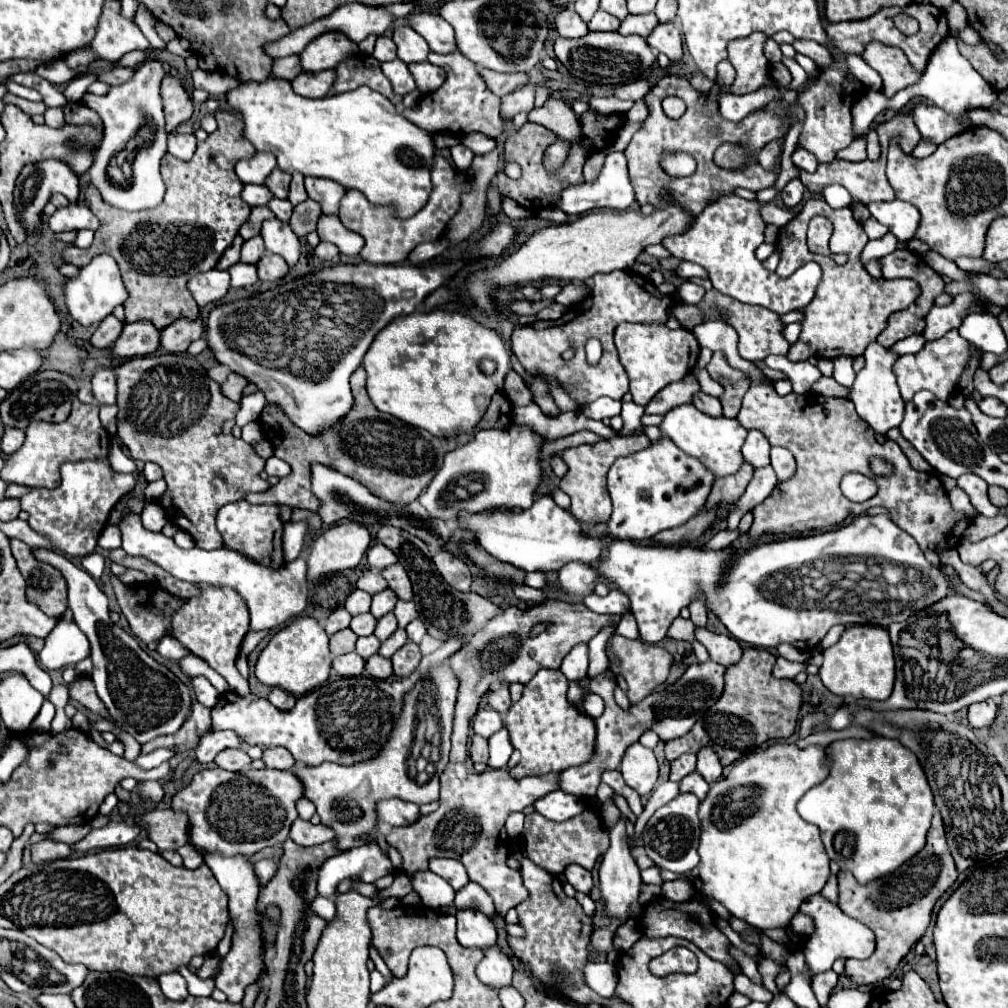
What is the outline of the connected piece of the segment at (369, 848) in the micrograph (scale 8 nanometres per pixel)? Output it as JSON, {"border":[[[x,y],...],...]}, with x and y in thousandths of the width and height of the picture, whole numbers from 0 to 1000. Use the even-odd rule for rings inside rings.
{"border":[[[373,835],[335,845],[319,855],[315,863],[315,887],[323,891],[333,889],[333,881],[343,871],[355,871],[357,875],[371,875],[383,867],[389,867],[391,859]]]}

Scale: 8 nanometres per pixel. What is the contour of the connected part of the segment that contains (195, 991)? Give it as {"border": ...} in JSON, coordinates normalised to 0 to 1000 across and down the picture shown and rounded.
{"border":[[[185,958],[179,962],[179,966],[185,970],[187,974],[187,984],[190,988],[208,988],[212,982],[212,972],[200,972],[196,970],[192,964],[188,964]]]}

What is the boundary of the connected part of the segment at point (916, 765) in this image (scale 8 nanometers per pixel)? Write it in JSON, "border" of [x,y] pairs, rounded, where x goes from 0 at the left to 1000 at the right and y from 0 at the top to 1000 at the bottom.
{"border":[[[875,730],[867,734],[829,734],[823,738],[823,750],[825,762],[821,772],[796,790],[792,796],[792,808],[800,815],[813,821],[813,829],[823,853],[829,855],[833,863],[845,865],[853,877],[861,877],[889,865],[897,855],[915,843],[925,808],[929,804],[927,790],[911,752],[887,734]]]}

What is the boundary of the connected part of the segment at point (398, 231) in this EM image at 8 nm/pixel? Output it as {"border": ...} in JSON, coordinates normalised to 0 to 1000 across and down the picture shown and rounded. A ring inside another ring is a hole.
{"border":[[[431,155],[429,167],[429,192],[423,200],[423,204],[419,208],[415,208],[411,214],[407,216],[397,216],[393,214],[391,204],[371,204],[367,202],[359,190],[355,188],[345,188],[337,200],[337,212],[335,216],[339,218],[339,222],[345,228],[355,230],[361,238],[363,244],[359,246],[357,254],[367,260],[367,262],[397,262],[403,258],[403,254],[419,240],[431,240],[438,234],[442,222],[452,214],[452,210],[456,208],[456,198],[458,192],[466,190],[468,185],[464,179],[454,179],[454,173],[450,171],[448,163],[440,157],[440,155]]]}

